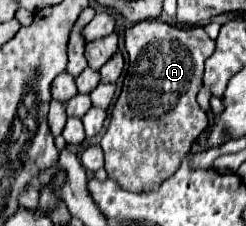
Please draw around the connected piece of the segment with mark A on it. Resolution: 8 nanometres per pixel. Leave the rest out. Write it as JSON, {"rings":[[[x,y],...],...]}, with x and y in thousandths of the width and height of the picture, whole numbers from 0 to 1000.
{"rings":[[[581,88],[508,142],[508,212],[524,239],[524,301],[500,354],[500,398],[459,469],[435,584],[411,611],[427,681],[435,779],[459,788],[508,841],[622,841],[638,805],[663,805],[720,752],[736,699],[776,664],[785,619],[850,558],[833,487],[801,460],[801,407],[825,381],[825,283],[866,239],[874,186],[833,150],[817,115],[711,124],[679,97]]]}

